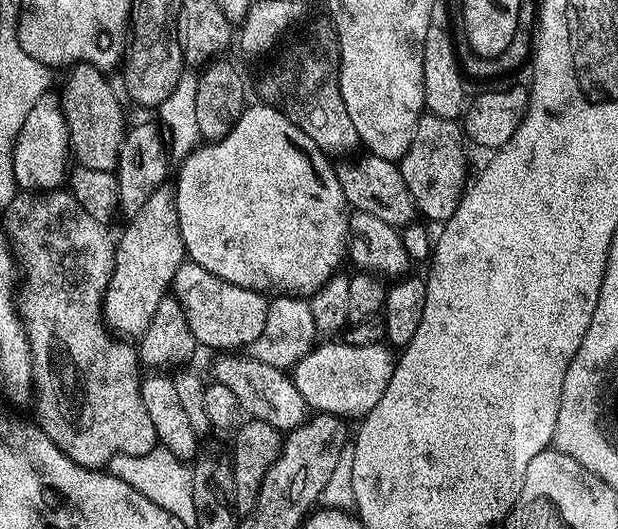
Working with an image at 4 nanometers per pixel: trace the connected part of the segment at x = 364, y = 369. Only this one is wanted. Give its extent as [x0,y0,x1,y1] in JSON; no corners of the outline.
[293,342,396,418]

